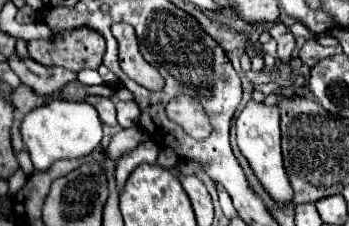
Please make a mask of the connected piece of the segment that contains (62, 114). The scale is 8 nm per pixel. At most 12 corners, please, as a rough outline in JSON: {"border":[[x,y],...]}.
{"border":[[87,101],[29,111],[21,137],[37,171],[93,153],[103,137]]}

